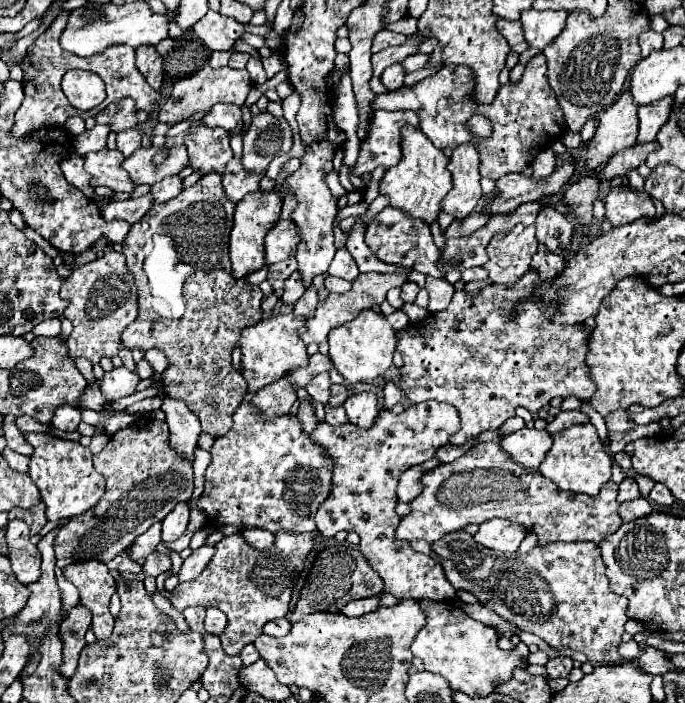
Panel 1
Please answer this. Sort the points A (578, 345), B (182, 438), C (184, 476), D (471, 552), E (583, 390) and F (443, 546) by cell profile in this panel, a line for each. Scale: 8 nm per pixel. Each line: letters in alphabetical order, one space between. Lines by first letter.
A E
B
C
D F

